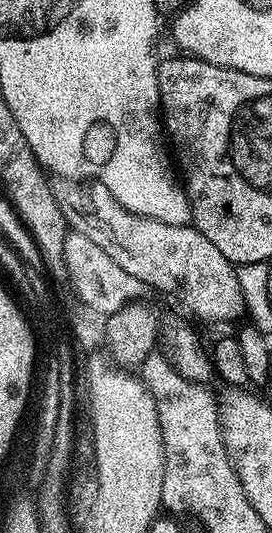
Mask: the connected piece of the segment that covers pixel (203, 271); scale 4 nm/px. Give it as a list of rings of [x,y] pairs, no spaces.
[[[55,178],[50,184],[49,194],[56,197],[56,205],[58,210],[63,213],[66,218],[66,225],[70,231],[76,233],[84,233],[84,237],[88,237],[88,241],[94,242],[98,248],[104,249],[104,253],[108,253],[108,257],[112,257],[112,261],[116,261],[116,265],[120,265],[120,269],[125,269],[129,275],[136,277],[136,281],[140,281],[143,288],[150,289],[155,287],[158,291],[163,291],[166,295],[175,295],[188,310],[194,315],[199,315],[202,319],[207,319],[210,323],[218,323],[221,319],[238,319],[246,315],[246,305],[244,303],[244,293],[240,291],[240,281],[238,280],[238,272],[235,264],[228,261],[228,257],[224,257],[224,253],[220,253],[220,249],[216,249],[216,245],[212,245],[212,241],[208,241],[208,237],[204,237],[204,233],[200,233],[193,225],[181,227],[180,225],[168,225],[164,221],[156,221],[152,217],[144,217],[132,213],[128,209],[124,209],[124,205],[120,205],[120,201],[116,201],[116,197],[112,197],[112,193],[105,185],[97,181],[83,181],[80,179],[63,179]]]

